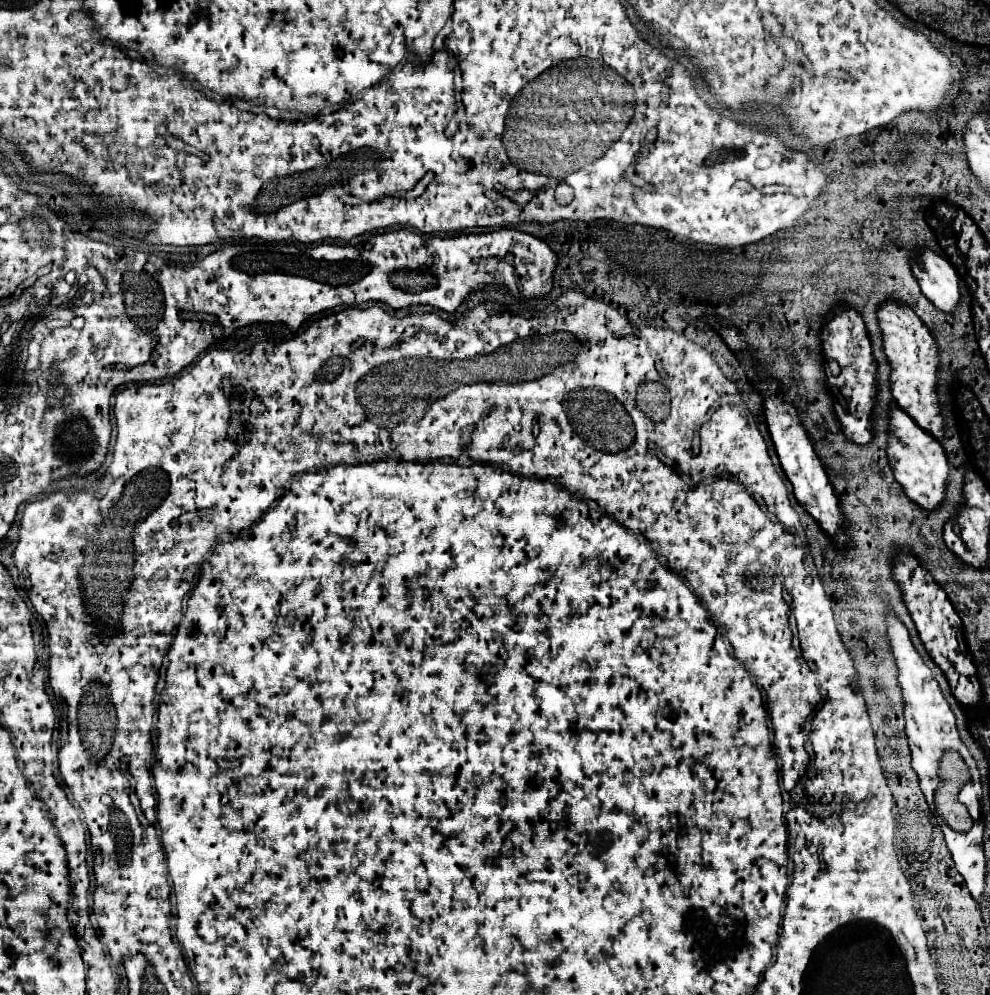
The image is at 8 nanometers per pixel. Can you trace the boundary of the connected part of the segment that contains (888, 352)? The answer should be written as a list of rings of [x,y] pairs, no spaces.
[[[885,302],[883,308],[877,310],[877,320],[883,336],[883,352],[891,366],[891,394],[901,410],[905,410],[915,422],[933,434],[935,438],[943,436],[943,416],[939,414],[937,404],[937,368],[939,368],[939,354],[935,338],[931,336],[929,328],[915,316],[915,312],[899,302]]]

